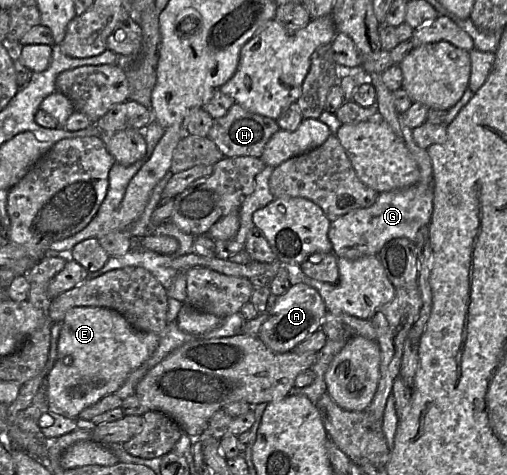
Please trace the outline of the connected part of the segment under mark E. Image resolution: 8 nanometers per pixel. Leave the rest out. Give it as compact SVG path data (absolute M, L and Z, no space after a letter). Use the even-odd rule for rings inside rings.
M73 307L60 326L57 359L47 377L47 397L49 409L74 419L88 406L115 393L159 343L159 334L137 330L119 312L106 307Z

